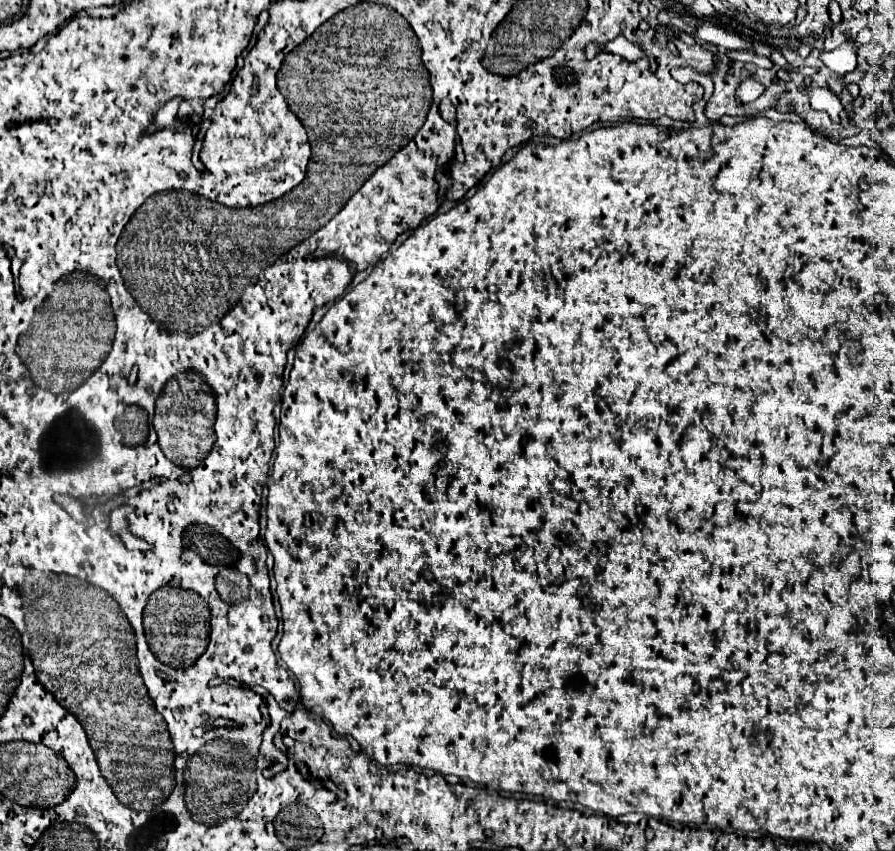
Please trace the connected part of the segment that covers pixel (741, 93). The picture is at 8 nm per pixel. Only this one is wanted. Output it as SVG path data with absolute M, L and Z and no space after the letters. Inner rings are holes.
M743 80L743 82L739 82L739 86L737 86L737 90L735 90L735 96L737 96L737 100L739 102L743 102L743 104L747 104L747 102L753 102L755 98L759 98L761 94L763 94L763 86L759 84L759 82L755 82L755 80Z

